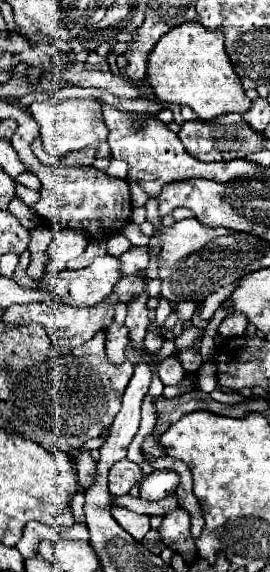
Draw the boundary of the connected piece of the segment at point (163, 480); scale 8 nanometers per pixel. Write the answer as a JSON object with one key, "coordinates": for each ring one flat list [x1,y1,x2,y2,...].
{"coordinates":[[153,471,139,483,139,493,147,501,159,501,171,493,175,493,179,485,179,475,175,471]]}

